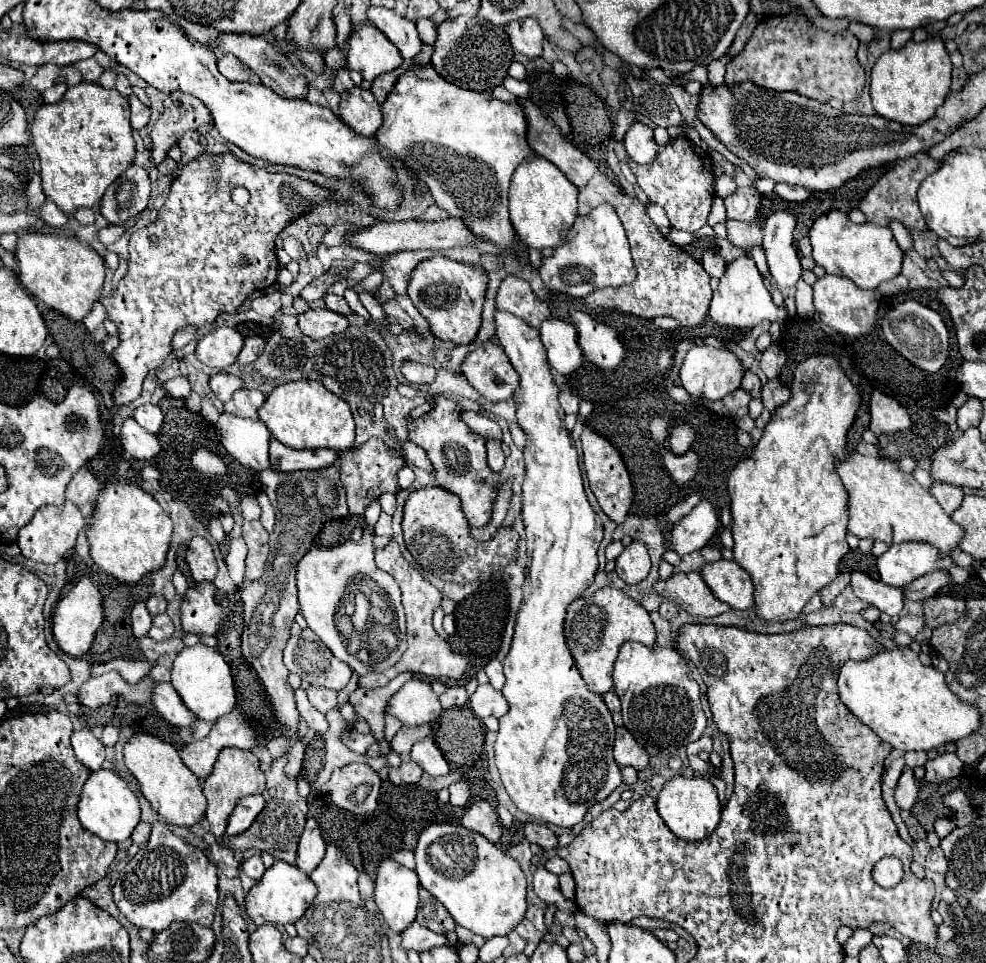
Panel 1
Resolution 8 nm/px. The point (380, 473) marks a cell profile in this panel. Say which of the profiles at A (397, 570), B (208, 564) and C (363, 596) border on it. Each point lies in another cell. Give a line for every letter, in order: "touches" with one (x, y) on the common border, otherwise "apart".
A: apart
B: apart
C: touches (368, 505)

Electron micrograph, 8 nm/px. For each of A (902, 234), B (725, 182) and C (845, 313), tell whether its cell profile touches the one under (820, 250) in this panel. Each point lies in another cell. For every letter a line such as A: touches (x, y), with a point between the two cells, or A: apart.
A: touches (896, 239)
B: apart
C: touches (852, 281)

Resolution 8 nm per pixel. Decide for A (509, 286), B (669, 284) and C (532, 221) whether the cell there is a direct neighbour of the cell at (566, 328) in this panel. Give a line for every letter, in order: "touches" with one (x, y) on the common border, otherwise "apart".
A: touches (544, 321)
B: apart
C: apart

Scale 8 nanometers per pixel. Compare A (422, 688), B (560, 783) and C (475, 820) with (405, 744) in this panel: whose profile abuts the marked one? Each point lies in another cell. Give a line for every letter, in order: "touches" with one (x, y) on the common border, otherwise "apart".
A: touches (415, 725)
B: apart
C: apart

